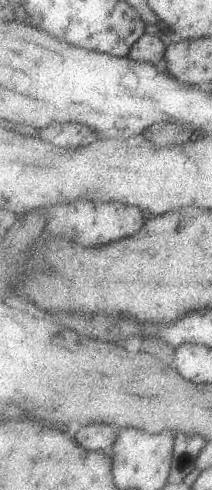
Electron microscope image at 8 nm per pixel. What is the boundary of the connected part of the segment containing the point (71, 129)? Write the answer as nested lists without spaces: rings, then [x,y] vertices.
[[[54,124],[52,128],[44,128],[40,136],[60,148],[80,148],[101,139],[100,134],[92,132],[86,124]]]

